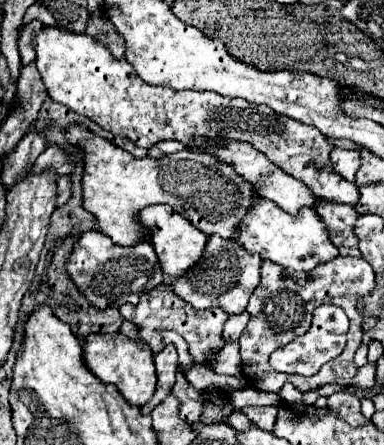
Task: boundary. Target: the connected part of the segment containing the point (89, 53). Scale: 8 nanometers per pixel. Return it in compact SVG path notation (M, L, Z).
M44 26L34 36L34 50L36 68L48 96L76 114L90 118L114 136L126 136L142 148L152 148L162 140L178 140L184 146L192 146L192 136L202 136L208 142L248 142L274 164L302 180L318 198L322 196L350 206L358 204L358 186L334 172L330 164L330 152L334 148L314 126L276 114L272 108L248 104L242 98L226 98L206 90L174 92L150 86L140 80L126 58L114 60L112 54L88 34L72 34L56 26Z

